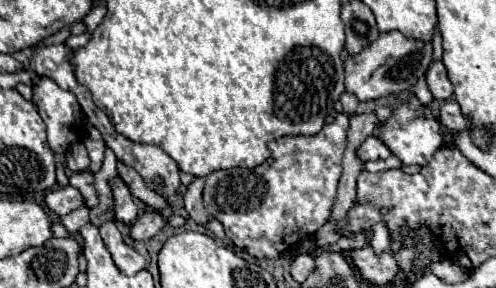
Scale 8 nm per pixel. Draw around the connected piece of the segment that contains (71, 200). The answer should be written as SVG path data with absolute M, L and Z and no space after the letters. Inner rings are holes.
M65 186L65 188L57 188L53 192L45 194L45 206L57 214L57 216L65 216L75 208L81 208L85 202L81 198L81 192L73 186Z

